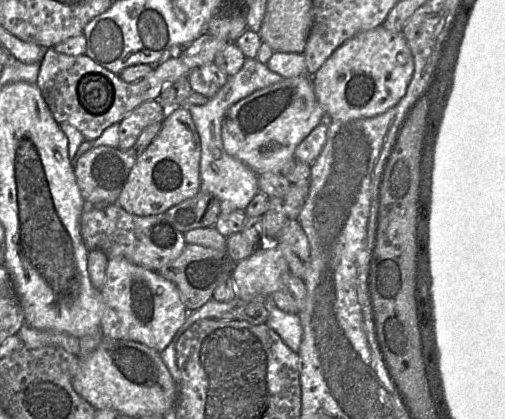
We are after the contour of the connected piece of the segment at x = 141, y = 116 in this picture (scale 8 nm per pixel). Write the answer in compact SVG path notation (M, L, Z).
M158 99L140 104L120 121L118 147L123 150L131 148L142 130L150 124L162 123L168 111L169 108Z

